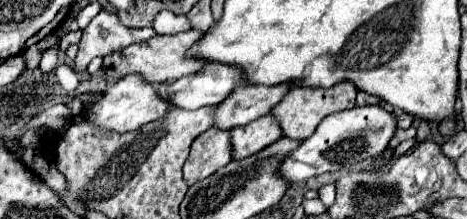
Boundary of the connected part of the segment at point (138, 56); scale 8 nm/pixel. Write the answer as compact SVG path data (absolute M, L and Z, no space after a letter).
M185 31L185 33L177 33L177 35L155 35L145 43L135 43L131 47L125 47L121 51L115 51L107 57L103 57L103 71L116 79L123 79L127 75L141 75L145 81L151 83L165 83L165 81L175 81L183 75L191 75L197 73L203 65L199 65L199 61L187 61L187 57L183 57L183 53L187 51L187 45L193 45L197 41L197 37L203 35L201 31Z

